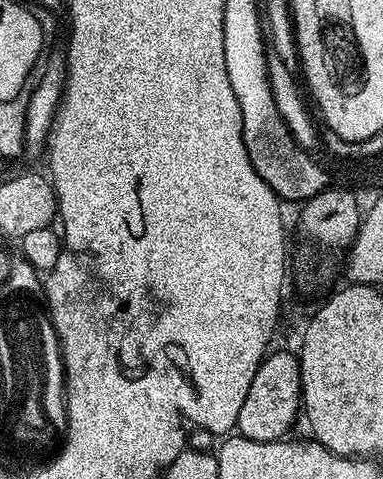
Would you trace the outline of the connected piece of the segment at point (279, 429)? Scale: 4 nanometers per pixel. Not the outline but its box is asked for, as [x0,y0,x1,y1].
[237,352,302,441]

